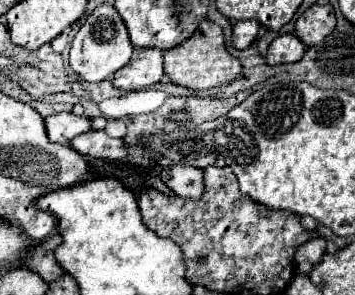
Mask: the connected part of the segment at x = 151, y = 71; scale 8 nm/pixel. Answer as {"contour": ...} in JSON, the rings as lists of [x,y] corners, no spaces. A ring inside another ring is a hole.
{"contour":[[[135,49],[131,61],[115,73],[113,85],[123,91],[139,91],[159,83],[161,77],[163,77],[163,51]]]}

